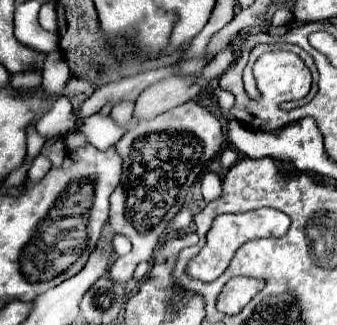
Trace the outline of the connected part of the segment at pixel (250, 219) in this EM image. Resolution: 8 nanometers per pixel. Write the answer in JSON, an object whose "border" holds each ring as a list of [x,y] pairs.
{"border":[[[255,209],[255,211],[249,211],[249,213],[237,213],[237,215],[219,215],[215,221],[213,221],[213,227],[211,231],[207,233],[207,243],[205,247],[201,249],[201,253],[189,263],[187,271],[191,277],[195,279],[201,279],[201,281],[213,281],[217,279],[231,263],[235,251],[251,241],[251,239],[259,239],[259,237],[281,237],[287,233],[291,225],[291,219],[281,213],[281,211],[275,211],[275,209]]]}

